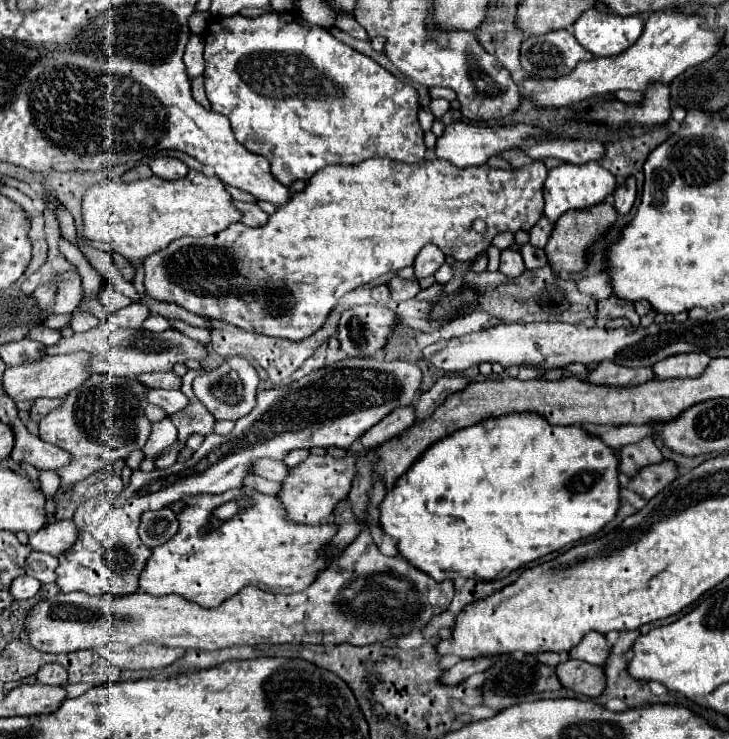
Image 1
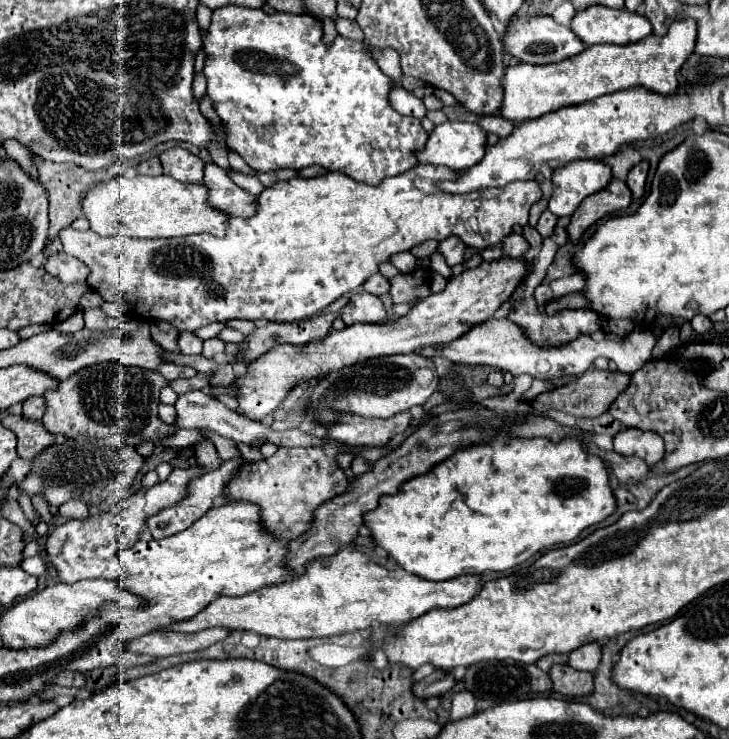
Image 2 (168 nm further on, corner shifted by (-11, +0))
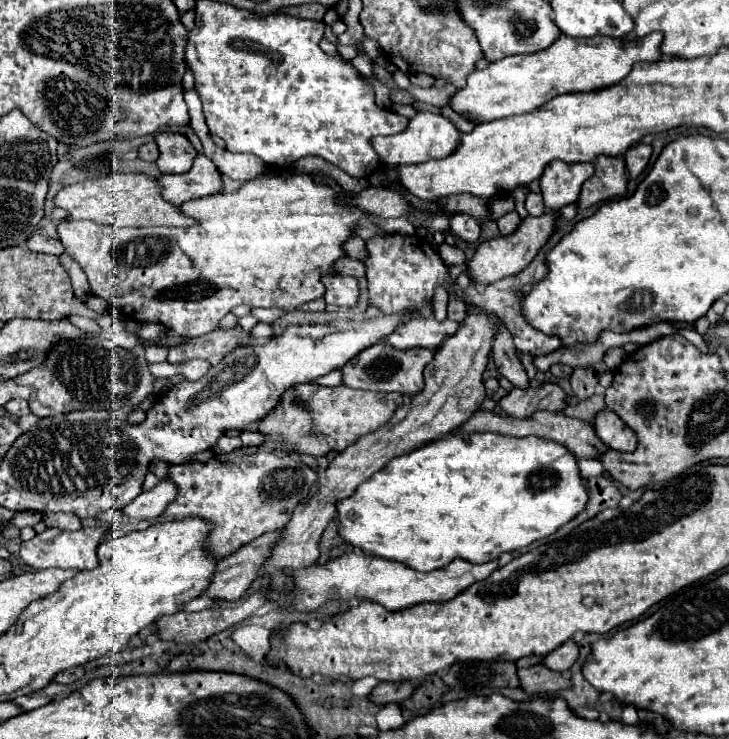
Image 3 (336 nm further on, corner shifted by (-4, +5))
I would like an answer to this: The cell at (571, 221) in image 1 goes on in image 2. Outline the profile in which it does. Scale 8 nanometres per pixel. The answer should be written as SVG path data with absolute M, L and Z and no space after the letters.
M613 179L605 191L599 191L595 195L589 195L587 199L581 201L581 205L575 209L575 213L569 219L567 225L567 235L571 243L579 243L581 235L595 225L599 219L615 213L615 211L623 211L627 209L631 203L631 191L625 185L625 181Z

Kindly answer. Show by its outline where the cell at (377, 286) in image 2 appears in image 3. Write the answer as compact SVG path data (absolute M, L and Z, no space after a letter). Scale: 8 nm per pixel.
M344 256L344 258L338 258L334 262L334 270L340 272L340 274L348 274L348 276L354 276L354 278L362 278L364 276L364 264L356 258L350 258L350 256Z

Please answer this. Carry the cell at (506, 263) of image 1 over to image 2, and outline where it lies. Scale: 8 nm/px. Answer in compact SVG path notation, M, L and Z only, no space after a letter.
M511 233L511 235L507 235L507 239L503 241L503 253L505 253L507 257L519 259L519 257L523 257L527 251L529 251L529 243L525 241L523 235Z

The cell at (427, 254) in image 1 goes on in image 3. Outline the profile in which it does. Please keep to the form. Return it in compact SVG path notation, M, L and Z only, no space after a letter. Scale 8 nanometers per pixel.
M456 214L450 218L450 230L466 242L476 242L480 236L480 222L468 214Z

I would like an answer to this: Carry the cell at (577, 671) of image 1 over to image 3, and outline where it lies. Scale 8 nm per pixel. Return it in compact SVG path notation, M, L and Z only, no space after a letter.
M542 664L518 670L518 678L520 678L520 688L528 694L560 692L560 690L566 690L570 686L568 676L564 676L560 672L554 672L554 670L548 670Z

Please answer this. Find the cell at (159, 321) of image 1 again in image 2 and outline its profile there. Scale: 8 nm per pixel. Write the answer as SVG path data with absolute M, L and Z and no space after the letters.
M215 322L207 326L197 329L194 334L196 334L203 341L217 336L226 327L224 322Z

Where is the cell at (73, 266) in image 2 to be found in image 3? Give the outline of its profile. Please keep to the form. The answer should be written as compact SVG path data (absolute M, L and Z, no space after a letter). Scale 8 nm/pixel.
M34 232L30 238L28 238L28 248L30 250L36 250L36 252L44 252L44 254L62 254L64 252L64 248L62 248L62 244L58 242L58 240L54 240L54 238L46 238L46 236L42 236L40 232Z

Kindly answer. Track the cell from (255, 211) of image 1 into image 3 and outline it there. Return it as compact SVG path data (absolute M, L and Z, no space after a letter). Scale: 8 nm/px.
M198 154L192 168L184 174L160 174L156 184L166 202L180 206L192 198L202 198L220 192L220 174L210 158Z

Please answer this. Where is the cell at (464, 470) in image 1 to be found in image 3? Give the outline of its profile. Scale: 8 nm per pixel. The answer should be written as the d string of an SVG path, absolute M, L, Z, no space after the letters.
M492 432L446 434L412 454L392 458L392 462L364 482L356 494L340 500L336 504L338 536L366 554L404 562L418 572L428 572L444 568L454 558L480 564L498 558L502 552L520 550L568 524L572 516L584 510L586 502L588 492L582 484L574 454L568 454L568 450L556 442Z

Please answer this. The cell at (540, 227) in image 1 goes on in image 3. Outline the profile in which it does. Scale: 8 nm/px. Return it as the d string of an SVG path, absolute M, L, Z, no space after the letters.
M528 192L526 194L526 200L524 200L524 206L528 210L530 216L540 216L544 212L544 202L542 202L542 194L536 194L536 192Z

